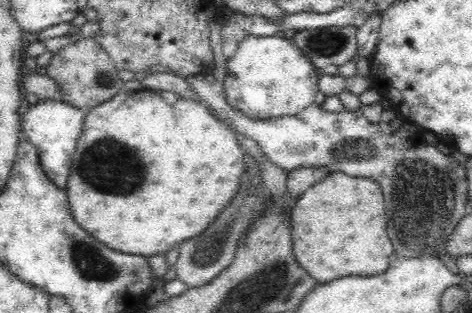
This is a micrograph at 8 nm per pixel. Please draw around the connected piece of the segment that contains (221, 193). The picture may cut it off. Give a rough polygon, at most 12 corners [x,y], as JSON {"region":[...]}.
{"region":[[206,103],[86,110],[72,216],[165,254],[232,200],[245,153]]}

